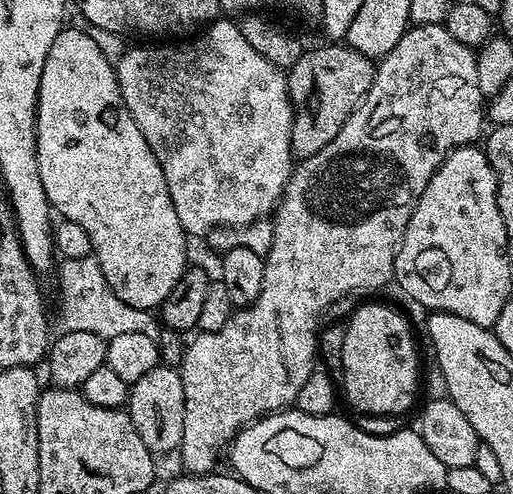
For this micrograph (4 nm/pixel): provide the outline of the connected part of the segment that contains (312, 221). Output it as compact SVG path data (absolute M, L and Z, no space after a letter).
M419 23L410 26L399 37L395 49L383 56L376 64L373 84L371 89L362 99L349 119L339 129L335 138L319 148L313 155L304 156L294 166L289 180L285 182L285 190L275 209L273 219L273 240L269 243L269 255L264 256L264 273L262 277L262 288L259 295L249 306L242 306L234 310L233 314L225 320L221 326L213 331L201 331L194 334L185 356L179 362L181 380L183 381L183 393L185 394L185 416L183 417L183 437L179 448L181 463L186 472L190 475L208 475L214 470L217 458L222 458L223 452L232 444L238 431L243 425L254 423L257 419L263 419L266 415L292 408L297 401L299 389L303 389L303 381L312 375L315 370L313 358L316 360L319 355L319 338L317 339L317 318L321 315L324 307L329 307L341 294L353 291L356 287L381 287L385 282L394 278L393 259L397 256L397 249L402 235L405 234L405 227L409 223L409 217L413 213L417 198L423 193L428 185L429 178L436 173L443 160L447 158L450 151L456 147L468 147L476 144L482 138L481 122L486 122L487 115L483 110L483 96L479 89L479 77L475 73L477 57L474 48L463 45L463 41L455 41L451 33L441 23Z

